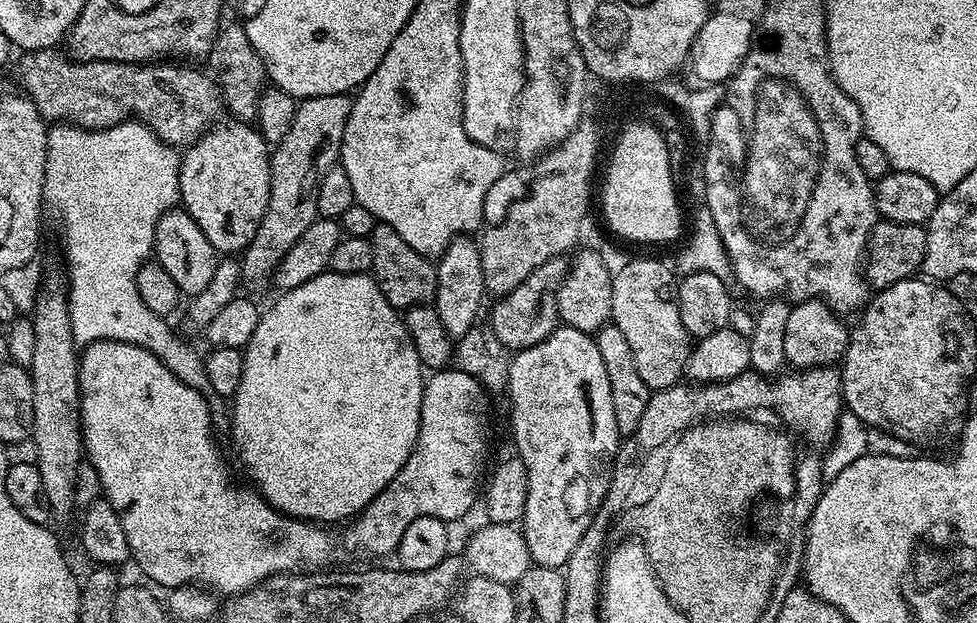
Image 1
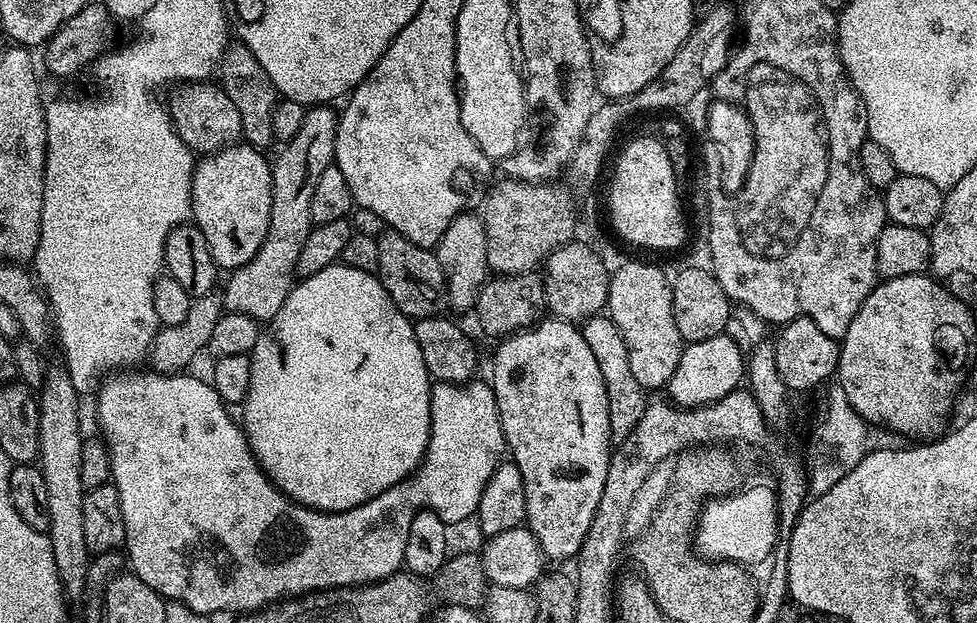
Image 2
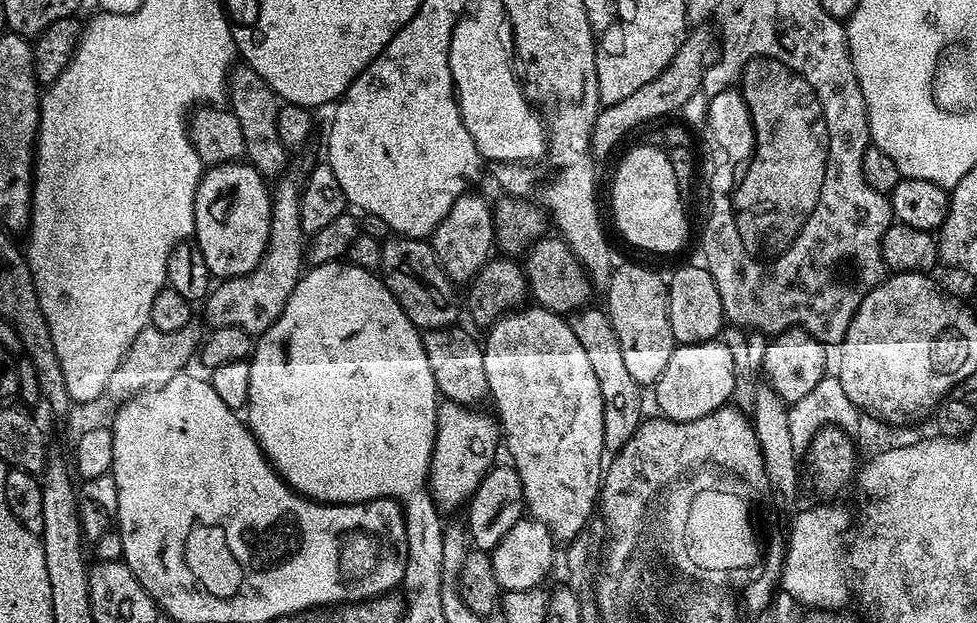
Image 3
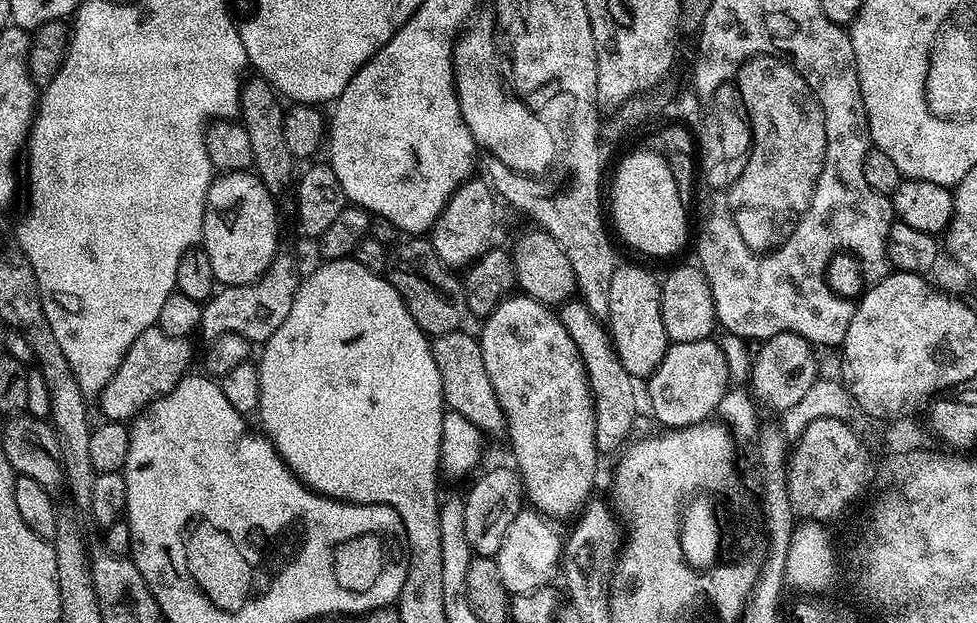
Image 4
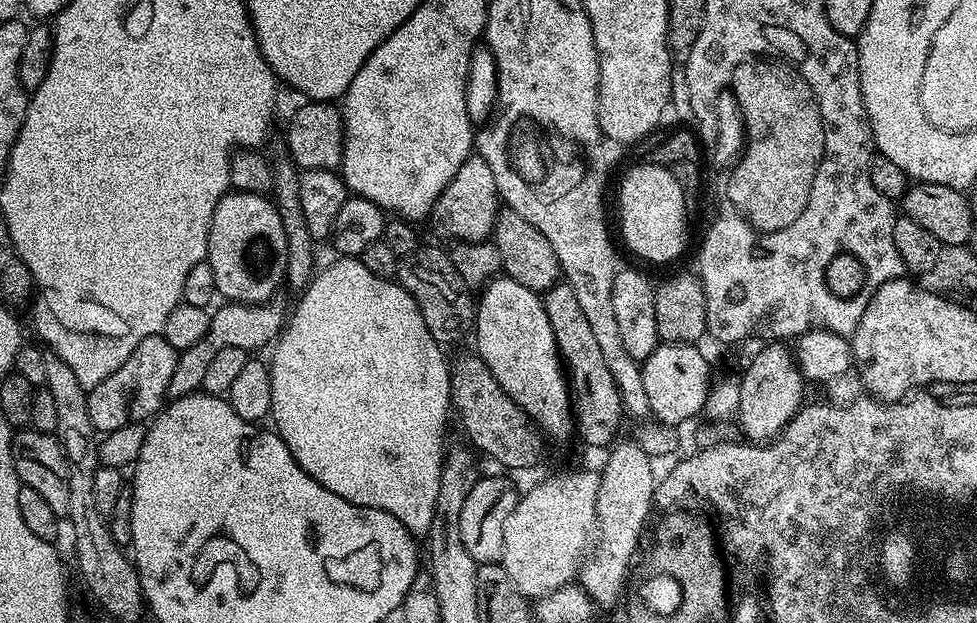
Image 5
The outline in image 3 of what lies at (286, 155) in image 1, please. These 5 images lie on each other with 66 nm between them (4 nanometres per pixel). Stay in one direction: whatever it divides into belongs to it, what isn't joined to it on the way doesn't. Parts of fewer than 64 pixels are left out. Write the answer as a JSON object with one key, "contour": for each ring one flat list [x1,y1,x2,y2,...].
{"contour":[[284,174,275,181,272,197,272,221,268,249,259,267,246,276,236,276,233,280,219,281,209,291,203,305,204,316,212,328,238,326,242,330,259,334,265,332,286,310,290,294,306,268,306,234,302,230,300,213,301,181]]}

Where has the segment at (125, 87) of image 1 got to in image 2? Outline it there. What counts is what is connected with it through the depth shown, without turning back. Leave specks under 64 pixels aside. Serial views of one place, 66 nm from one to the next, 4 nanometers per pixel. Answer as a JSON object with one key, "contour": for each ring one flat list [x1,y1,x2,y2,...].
{"contour":[[184,82,175,89,172,101,167,101,168,115,182,142,196,154,211,154,235,144,243,134,241,115,237,107,216,82]]}

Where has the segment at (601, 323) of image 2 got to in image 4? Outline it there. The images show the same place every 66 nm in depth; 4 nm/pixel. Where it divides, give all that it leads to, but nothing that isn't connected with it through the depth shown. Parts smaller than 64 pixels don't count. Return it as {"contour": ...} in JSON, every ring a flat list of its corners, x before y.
{"contour":[[569,298,559,305,558,315,566,334,574,342,580,360,584,364,584,375,588,381,588,390,592,398,594,422,594,442,597,453,612,452,628,436,632,423,636,420,636,388,633,377,616,357,610,337,605,327,593,315,584,301]]}

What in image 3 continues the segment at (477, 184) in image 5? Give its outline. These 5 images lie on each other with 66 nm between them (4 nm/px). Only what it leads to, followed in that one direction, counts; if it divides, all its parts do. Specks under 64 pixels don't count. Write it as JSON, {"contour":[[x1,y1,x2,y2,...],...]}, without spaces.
{"contour":[[465,194,457,198,454,206,450,206,446,218,442,218,442,222,430,237,432,249,439,258,444,273,457,286,467,285,478,275,493,255,496,244,493,205,487,204,480,196,472,195]]}

